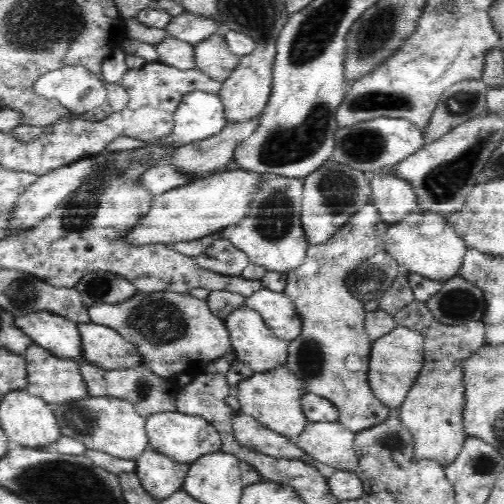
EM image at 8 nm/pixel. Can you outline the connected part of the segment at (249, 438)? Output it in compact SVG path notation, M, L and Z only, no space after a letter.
M242 410L236 411L231 420L235 439L247 449L273 455L276 458L303 459L314 465L314 460L300 447L276 431L266 428L254 417L248 416Z

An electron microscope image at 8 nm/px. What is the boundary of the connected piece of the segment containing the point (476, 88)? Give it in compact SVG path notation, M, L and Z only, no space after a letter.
M466 79L445 90L432 114L431 125L423 134L425 143L436 142L474 118L487 112L486 93L489 86L482 79Z

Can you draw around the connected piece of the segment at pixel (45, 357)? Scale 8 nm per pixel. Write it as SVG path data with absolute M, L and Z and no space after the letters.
M36 344L29 346L22 356L26 361L28 373L28 384L24 390L30 395L43 399L51 406L90 397L88 387L81 375L81 361L56 357L49 350Z

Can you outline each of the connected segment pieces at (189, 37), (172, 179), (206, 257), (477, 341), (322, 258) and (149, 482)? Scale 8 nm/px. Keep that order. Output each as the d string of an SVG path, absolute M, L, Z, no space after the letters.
M184 11L175 16L165 26L168 36L174 37L193 46L206 40L210 35L221 32L224 27L220 21L205 20L205 17L198 17L196 14Z
M167 163L151 166L141 175L140 183L142 183L142 187L146 188L153 198L165 194L168 190L174 190L178 186L184 186L186 183L198 180L196 177L186 177L177 172L176 169L170 168Z
M216 237L209 247L195 258L195 262L206 270L223 275L241 275L246 266L251 264L243 251L222 237Z
M414 299L393 316L398 325L417 330L424 337L424 362L416 382L408 390L405 400L396 409L401 425L413 438L412 459L432 460L444 467L454 462L468 438L463 425L462 407L465 405L465 386L462 384L463 364L485 344L485 324L470 321L445 325L433 317L425 302Z
M372 202L364 205L352 215L342 228L325 243L309 244L303 264L287 272L287 283L284 294L292 299L303 325L300 336L289 341L288 360L286 366L305 384L306 393L311 393L330 401L336 408L338 422L353 433L371 429L387 420L392 408L386 406L378 398L368 382L368 366L370 362L373 340L365 331L365 303L360 302L345 285L345 278L360 264L376 254L385 253L384 234L388 224L381 220L376 206Z
M148 448L136 458L135 473L148 494L161 500L182 489L190 465Z

